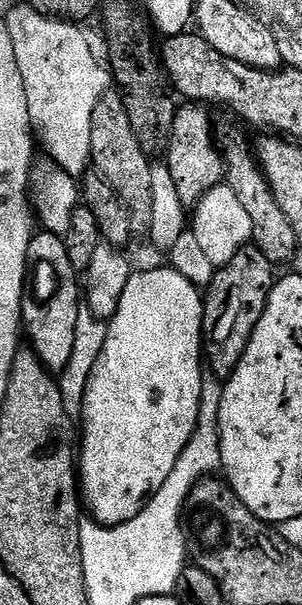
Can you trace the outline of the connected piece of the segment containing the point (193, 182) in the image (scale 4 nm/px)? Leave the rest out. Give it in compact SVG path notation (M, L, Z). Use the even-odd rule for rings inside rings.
M181 105L178 106L171 120L173 144L169 147L167 166L175 181L179 197L189 209L196 208L205 194L213 187L221 185L227 175L227 164L222 152L215 146L215 131L213 135L209 115L204 110L208 111L201 105ZM213 143L215 148L213 148Z

